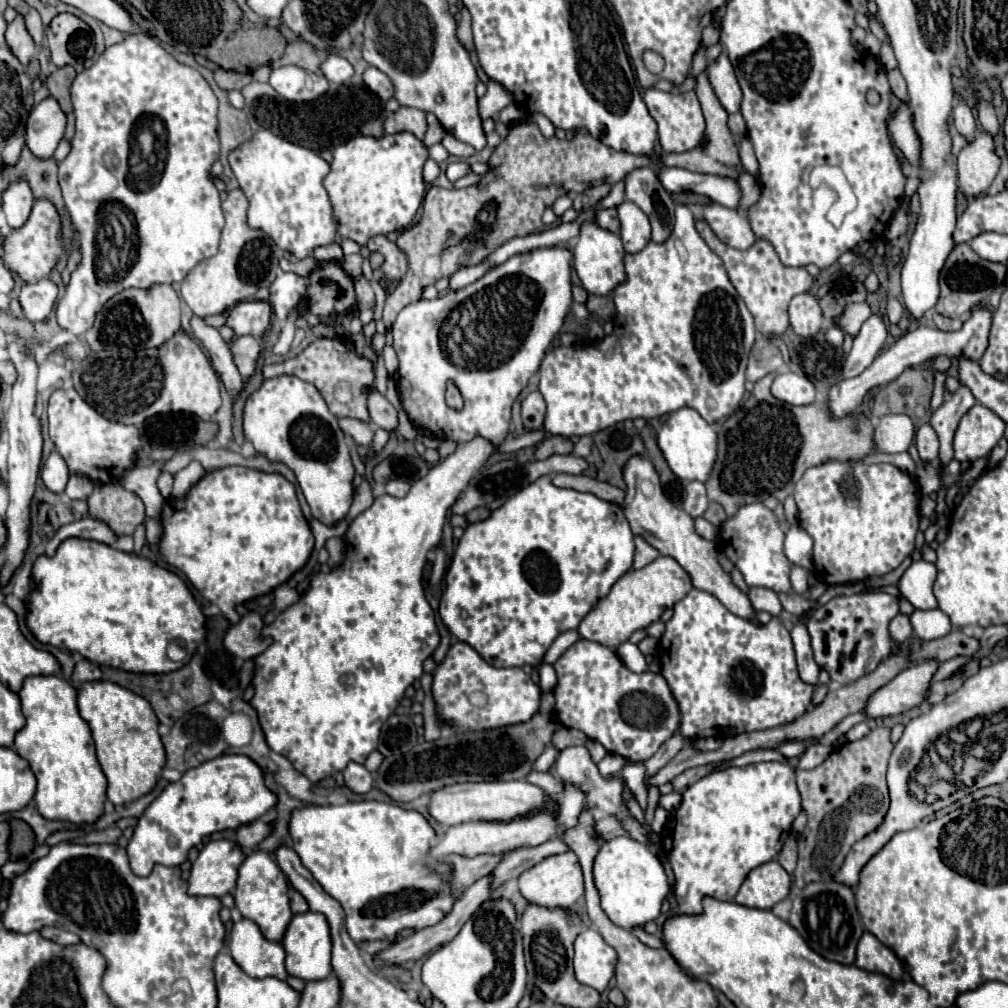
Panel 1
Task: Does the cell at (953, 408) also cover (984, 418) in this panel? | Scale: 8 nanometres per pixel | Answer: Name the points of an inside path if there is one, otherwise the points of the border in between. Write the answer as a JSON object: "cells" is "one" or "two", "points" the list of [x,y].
{"cells":"two","points":[[954,459],[953,440],[956,429],[958,428],[961,418],[963,418],[963,416],[977,403]]}

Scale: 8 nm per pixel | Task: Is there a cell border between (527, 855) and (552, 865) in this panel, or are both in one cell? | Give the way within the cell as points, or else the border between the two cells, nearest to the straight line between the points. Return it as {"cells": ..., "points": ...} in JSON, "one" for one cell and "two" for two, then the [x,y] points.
{"cells":"two","points":[[515,883],[516,879],[525,870],[532,868],[541,860],[547,858],[547,856],[567,852],[570,849]]}

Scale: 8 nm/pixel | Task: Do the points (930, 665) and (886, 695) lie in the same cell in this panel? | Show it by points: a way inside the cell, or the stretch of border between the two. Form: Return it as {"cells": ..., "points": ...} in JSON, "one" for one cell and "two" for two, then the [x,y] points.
{"cells":"one","points":[[907,675]]}

